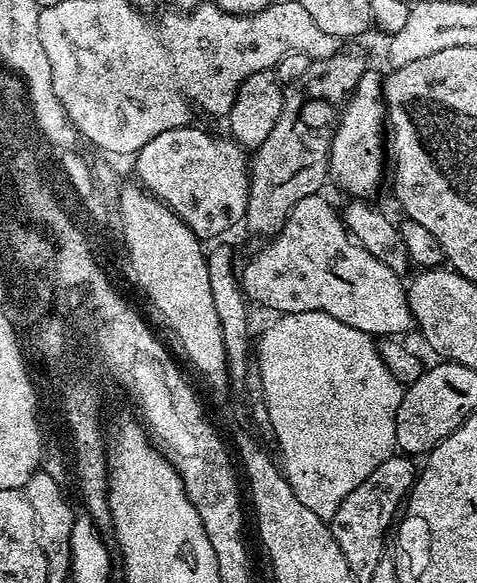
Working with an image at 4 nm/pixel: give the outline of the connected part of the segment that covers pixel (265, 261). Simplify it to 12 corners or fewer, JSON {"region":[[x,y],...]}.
{"region":[[325,195],[240,268],[247,301],[375,338],[415,327],[403,277]]}

